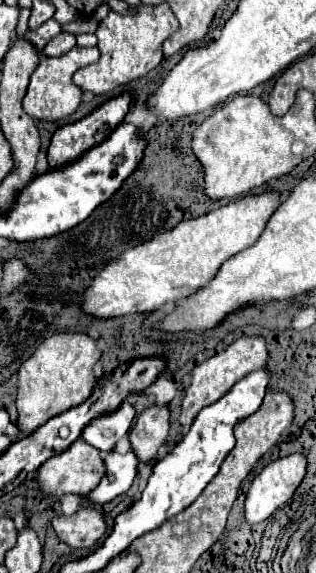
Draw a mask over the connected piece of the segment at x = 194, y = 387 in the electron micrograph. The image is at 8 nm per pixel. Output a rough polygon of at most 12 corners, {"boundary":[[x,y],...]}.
{"boundary":[[240,337],[196,365],[180,423],[266,367],[266,339]]}

